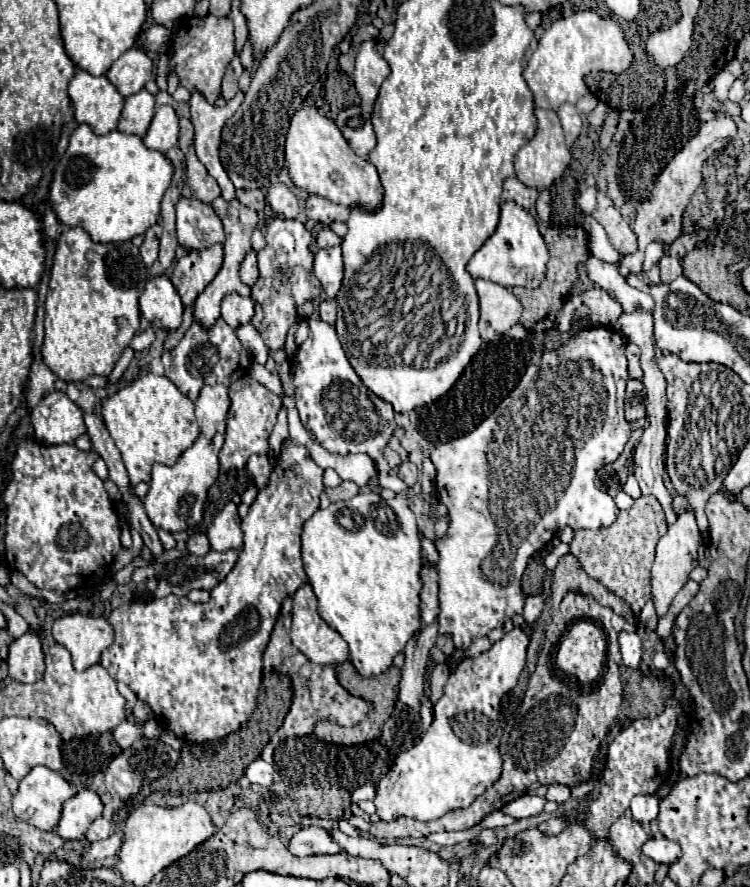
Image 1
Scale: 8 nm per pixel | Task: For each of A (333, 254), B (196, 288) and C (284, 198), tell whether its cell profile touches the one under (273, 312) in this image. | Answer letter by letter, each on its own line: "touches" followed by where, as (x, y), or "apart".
A: touches (315, 275)
B: apart
C: touches (287, 218)

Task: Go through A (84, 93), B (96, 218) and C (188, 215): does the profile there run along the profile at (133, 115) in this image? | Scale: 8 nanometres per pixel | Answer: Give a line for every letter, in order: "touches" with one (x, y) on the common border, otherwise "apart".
A: touches (120, 114)
B: touches (129, 133)
C: apart

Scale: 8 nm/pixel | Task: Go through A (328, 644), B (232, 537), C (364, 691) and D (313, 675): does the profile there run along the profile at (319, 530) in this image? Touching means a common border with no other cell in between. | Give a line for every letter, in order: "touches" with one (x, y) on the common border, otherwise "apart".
A: touches (327, 622)
B: apart
C: touches (364, 676)
D: apart

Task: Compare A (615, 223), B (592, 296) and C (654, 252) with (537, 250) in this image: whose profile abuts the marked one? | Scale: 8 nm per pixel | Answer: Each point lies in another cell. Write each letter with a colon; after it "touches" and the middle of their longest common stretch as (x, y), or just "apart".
A: apart
B: apart
C: apart

